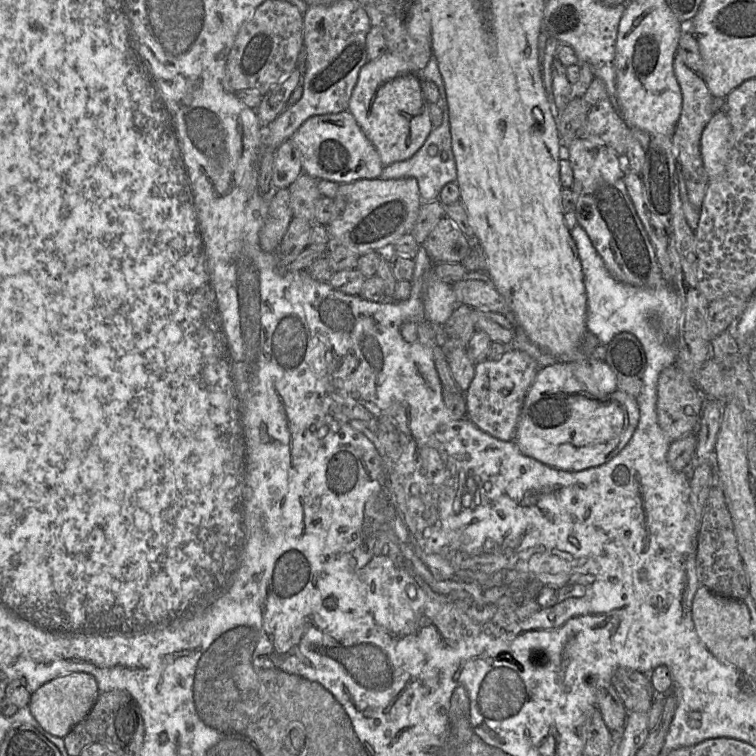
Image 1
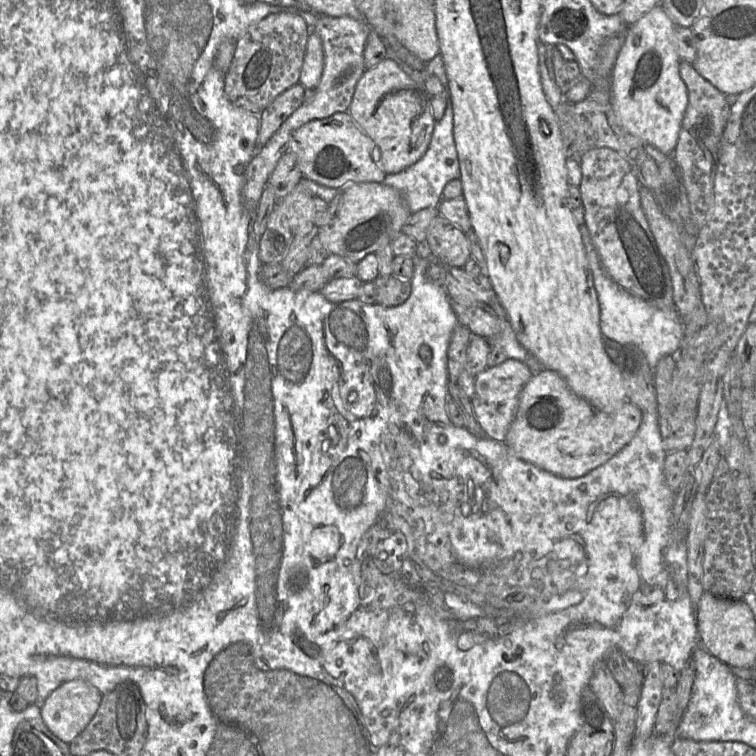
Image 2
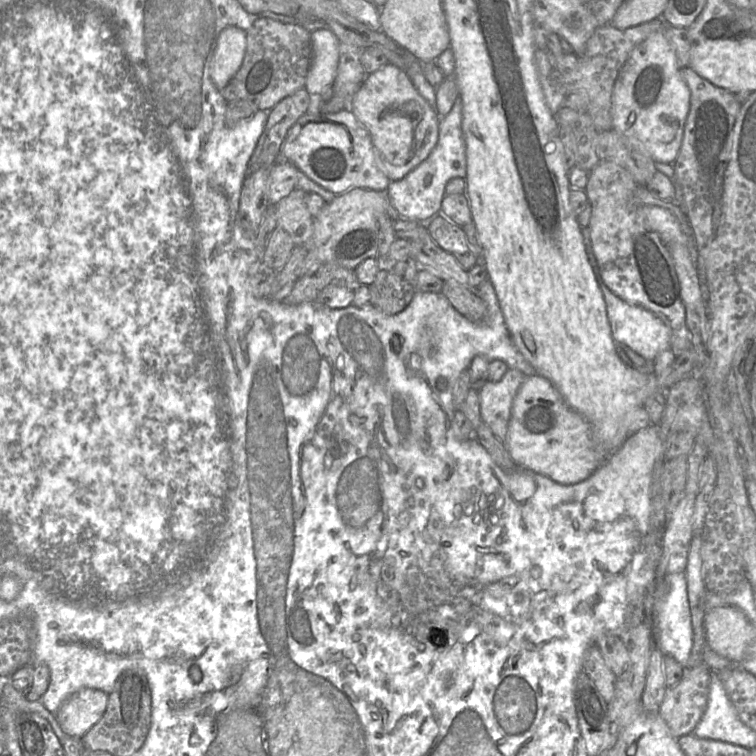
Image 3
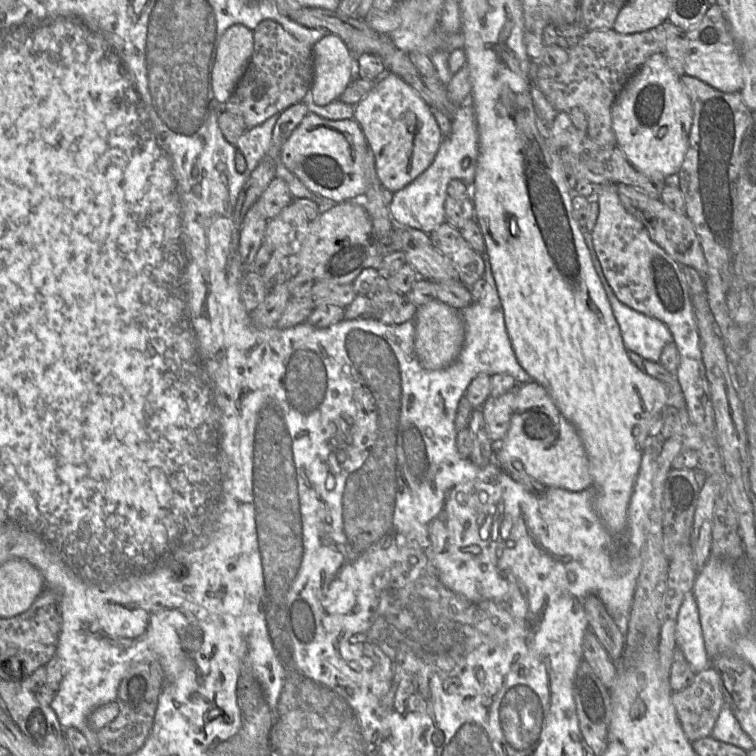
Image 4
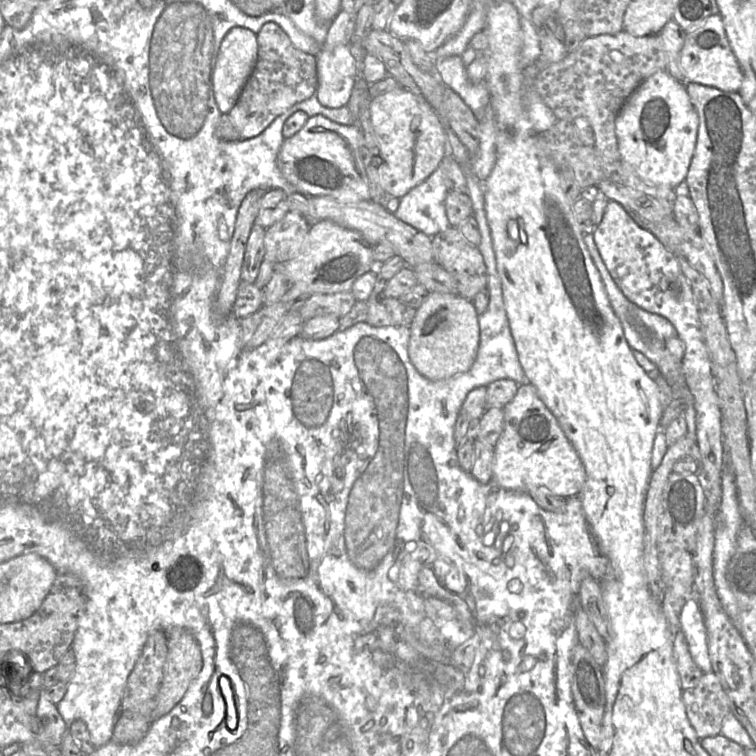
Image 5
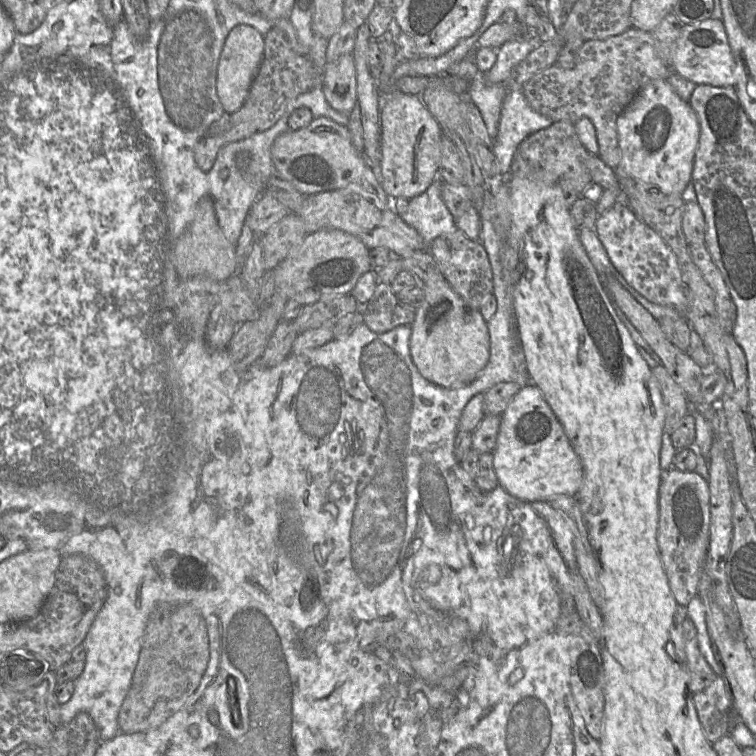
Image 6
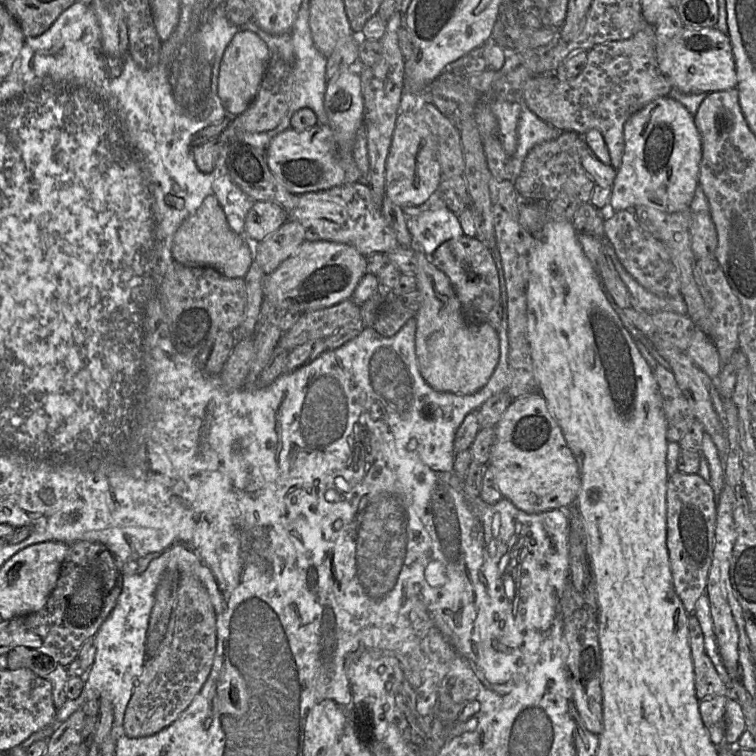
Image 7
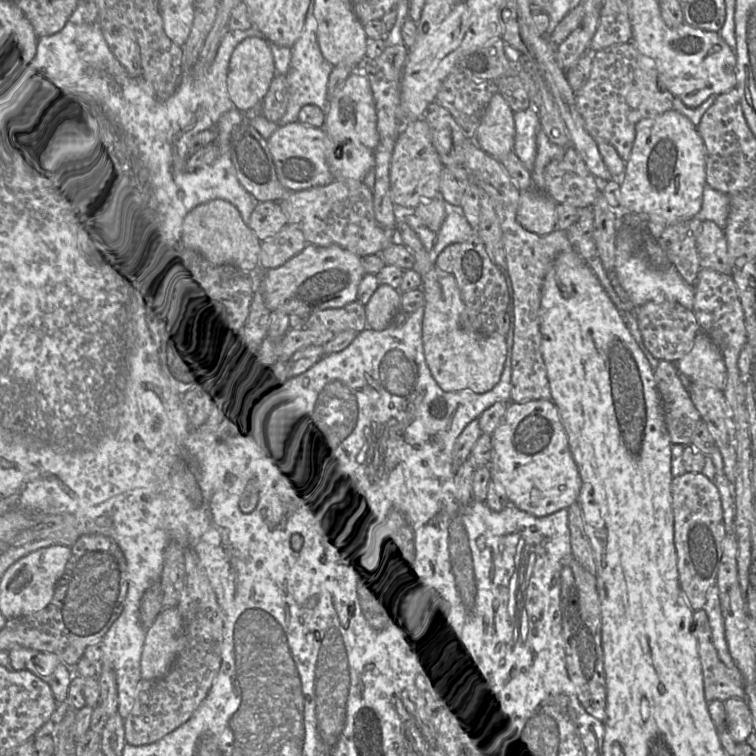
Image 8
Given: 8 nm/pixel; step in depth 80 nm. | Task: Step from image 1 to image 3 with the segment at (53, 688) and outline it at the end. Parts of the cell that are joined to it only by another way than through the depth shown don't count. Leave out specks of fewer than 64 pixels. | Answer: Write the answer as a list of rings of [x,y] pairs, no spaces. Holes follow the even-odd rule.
[[[82,688],[61,705],[55,717],[65,734],[82,738],[101,719],[107,702],[107,693]]]

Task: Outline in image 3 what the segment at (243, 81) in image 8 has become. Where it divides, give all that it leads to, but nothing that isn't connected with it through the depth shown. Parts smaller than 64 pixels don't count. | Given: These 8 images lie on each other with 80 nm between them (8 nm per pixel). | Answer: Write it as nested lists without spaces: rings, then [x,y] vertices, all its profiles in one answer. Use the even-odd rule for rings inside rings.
[[[227,27],[218,36],[210,65],[210,77],[220,91],[228,85],[240,69],[246,46],[246,30],[239,27]]]

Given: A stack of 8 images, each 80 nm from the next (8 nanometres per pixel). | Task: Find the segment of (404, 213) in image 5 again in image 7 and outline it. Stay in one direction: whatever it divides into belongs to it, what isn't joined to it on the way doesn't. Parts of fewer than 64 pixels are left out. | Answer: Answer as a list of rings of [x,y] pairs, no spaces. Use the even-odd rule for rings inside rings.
[[[439,188],[422,204],[417,215],[407,216],[407,228],[426,255],[431,256],[445,241],[464,235],[458,215],[450,211],[439,195]]]

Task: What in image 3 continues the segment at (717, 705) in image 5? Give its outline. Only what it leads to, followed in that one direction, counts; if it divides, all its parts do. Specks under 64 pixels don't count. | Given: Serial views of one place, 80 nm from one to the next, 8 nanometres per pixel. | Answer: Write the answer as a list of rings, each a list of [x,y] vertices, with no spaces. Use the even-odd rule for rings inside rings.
[[[700,664],[696,667],[685,668],[679,684],[666,689],[659,715],[666,722],[674,737],[693,733],[707,707],[710,679],[711,669],[705,664]]]

